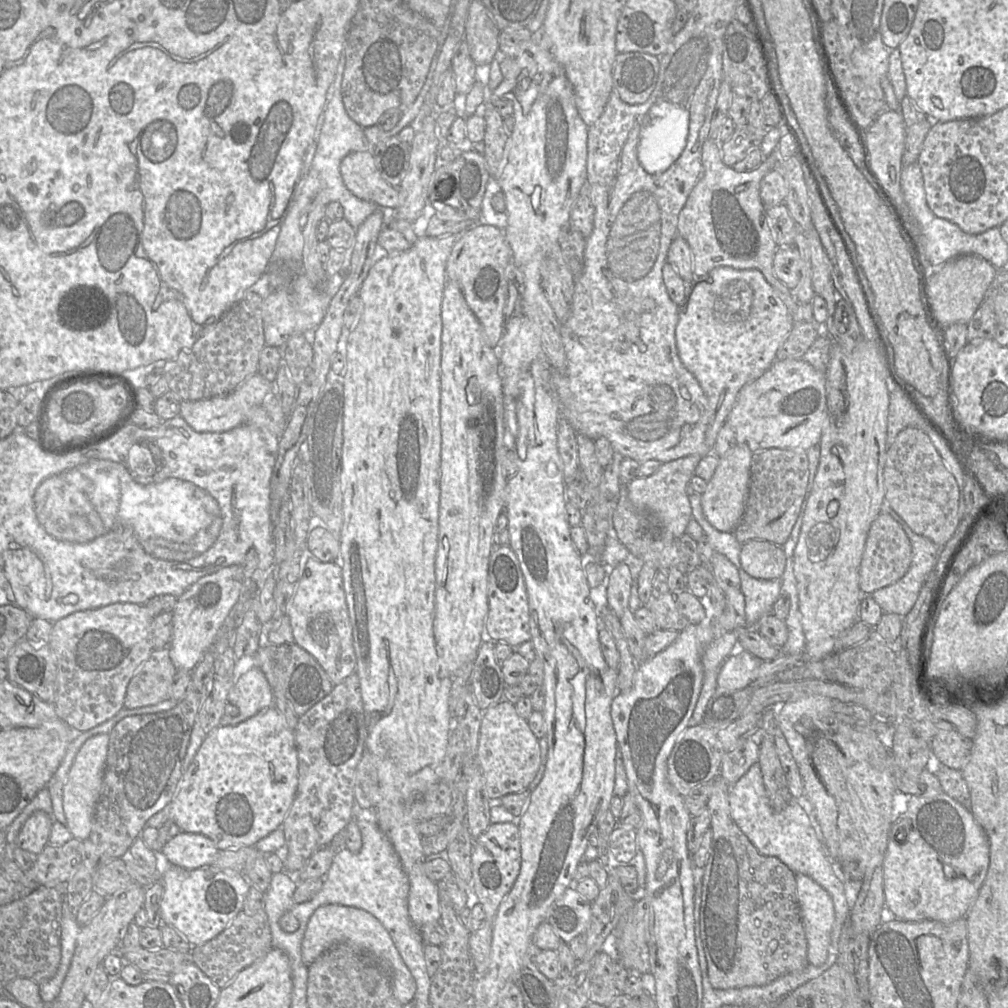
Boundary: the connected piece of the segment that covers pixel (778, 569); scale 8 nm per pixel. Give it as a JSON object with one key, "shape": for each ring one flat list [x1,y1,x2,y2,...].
{"shape":[[760,539,744,543,740,552,742,569,755,579,780,579,786,566,782,547]]}

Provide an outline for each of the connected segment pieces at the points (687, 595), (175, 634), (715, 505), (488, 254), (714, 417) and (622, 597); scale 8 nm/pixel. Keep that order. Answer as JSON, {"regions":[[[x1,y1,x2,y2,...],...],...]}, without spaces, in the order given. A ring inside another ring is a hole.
{"regions":[[[687,589,679,593,668,591,658,598,651,597,645,606,654,614,657,627,661,630,681,632,689,625,699,624,706,616,701,599]],[[238,564,200,578,177,598,172,612,173,630,168,646,176,671,193,670,219,635,228,614,241,597,244,586,245,583,239,580]],[[737,444,723,457,719,457,718,466,701,495,701,506,705,518,720,532,733,532,744,515,749,496,752,454,748,448]],[[475,224,458,235,446,264,447,279,455,281,464,298,482,325,486,341,496,348,504,330,504,307,508,297,508,283,513,279,512,250,504,229,493,225]],[[719,266,686,283,686,296,679,305,676,346,682,364,697,379,709,401,711,420,705,434,705,442,709,448,714,448,717,434,726,423,740,390,759,378,772,365,780,345,793,325,794,319,786,305,759,270,737,270]],[[620,563,608,569,607,606,620,618,626,609,632,588,632,577,629,567]]]}

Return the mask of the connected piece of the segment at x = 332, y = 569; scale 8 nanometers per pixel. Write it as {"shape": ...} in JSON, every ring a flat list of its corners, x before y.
{"shape":[[315,557,308,559,297,588,287,605,286,615,290,619,294,643,316,659,334,685,341,683,355,672,356,655,353,645,352,625,343,587,342,567,338,561,321,562]]}

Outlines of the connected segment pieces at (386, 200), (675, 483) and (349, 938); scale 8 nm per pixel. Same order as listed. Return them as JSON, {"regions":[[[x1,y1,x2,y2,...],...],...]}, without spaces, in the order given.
{"regions":[[[371,152,348,153,340,163,340,173,345,186,359,199,382,208,398,207,399,190,382,178]],[[692,454,667,463,663,463,659,470,648,477,638,477,627,485,630,502,640,511,649,513,657,518,663,541,678,541,685,533,692,518,692,508,686,491,695,468,702,456]],[[326,904,311,915,302,940,302,960,306,965,314,962,327,949,338,943,348,943,369,955,382,969,390,973,393,996,402,1005,414,999,416,982,403,962,391,936,381,922,369,912,356,907]]]}

